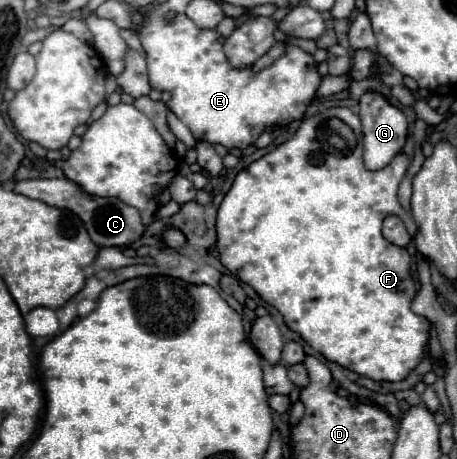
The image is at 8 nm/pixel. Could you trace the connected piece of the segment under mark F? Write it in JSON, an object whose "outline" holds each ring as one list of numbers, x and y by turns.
{"outline":[[306,118,302,122,302,126,298,128,298,132,288,142,280,144,270,154,266,154,260,160,252,162,248,168,244,168,236,176,232,188,228,190,228,194,224,196,224,200,222,200,220,208,218,208,218,222,216,222,218,242,216,242,216,248,218,248,218,254,220,254,220,262,234,276,238,276,242,282,252,286,264,302,272,304,284,316,286,326,292,332,300,334,326,360,336,362,336,364,352,370,352,372,356,372,356,374,362,374,362,376,378,380,378,382,404,380,410,374,410,370,416,368,416,364,420,362,420,358,424,354,424,348,426,348,426,342,428,342,428,332,430,332,430,322,424,316,418,316,418,314,414,314,410,310,410,302,416,296,416,284,414,284,414,280,410,276,410,264,413,263,413,258,412,256,410,258,406,248,394,246,388,240,384,240,382,222,390,214,396,214,396,216,404,214,402,206,398,204,396,192,398,192,400,180,404,178,404,174,406,174,406,170,410,166,410,158,400,154,400,156,396,156,392,160,392,166,370,172,370,170,366,170,366,166,362,162,362,142,360,142,360,138,358,138,358,146,354,148,354,152,350,156,336,158,336,156,330,156,330,154,322,152,314,136,316,136,316,124,310,118]]}

